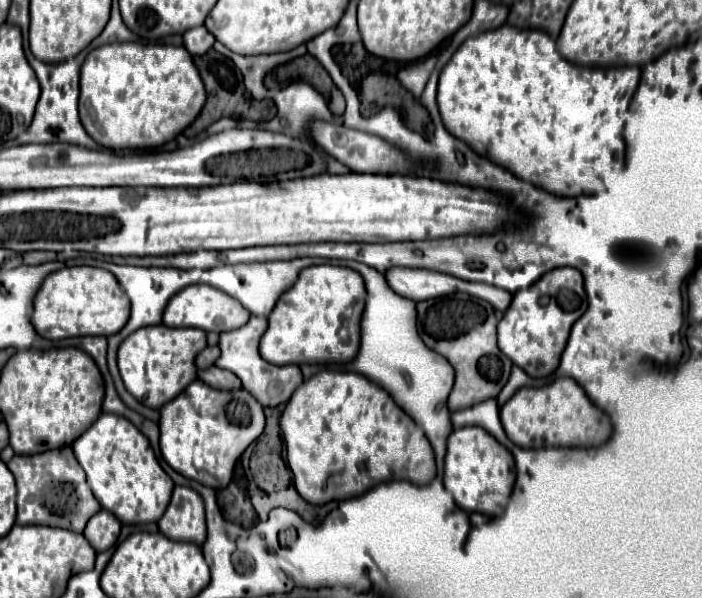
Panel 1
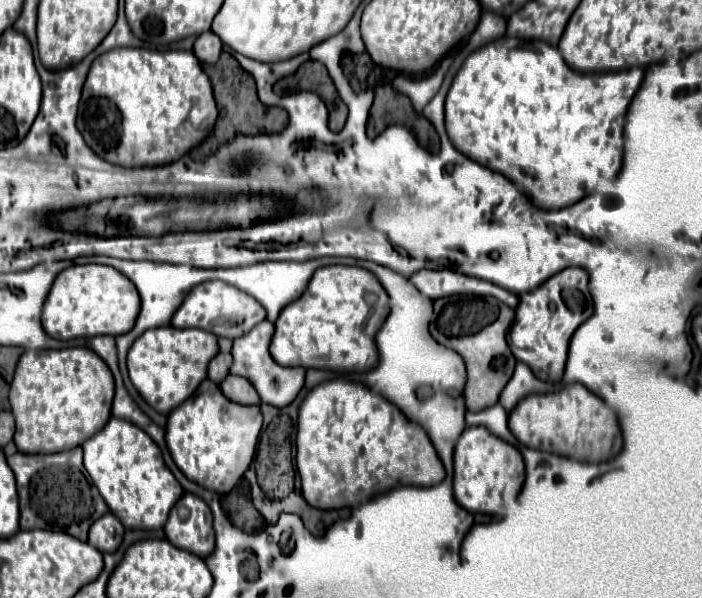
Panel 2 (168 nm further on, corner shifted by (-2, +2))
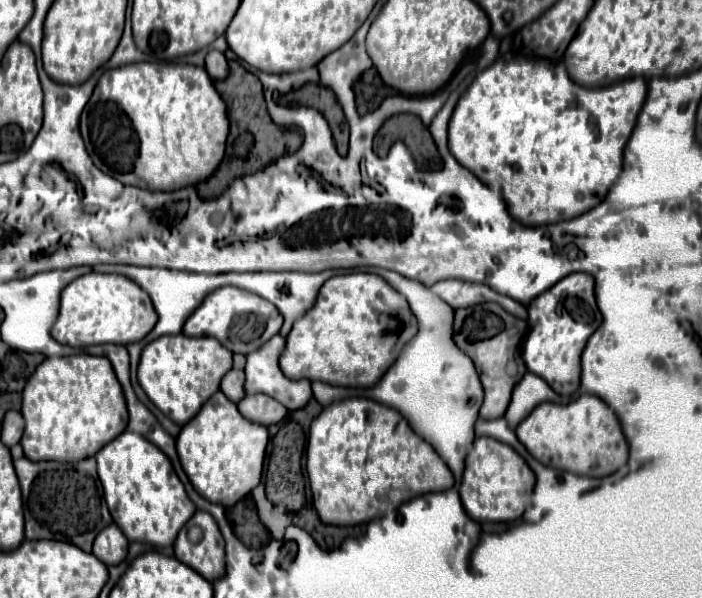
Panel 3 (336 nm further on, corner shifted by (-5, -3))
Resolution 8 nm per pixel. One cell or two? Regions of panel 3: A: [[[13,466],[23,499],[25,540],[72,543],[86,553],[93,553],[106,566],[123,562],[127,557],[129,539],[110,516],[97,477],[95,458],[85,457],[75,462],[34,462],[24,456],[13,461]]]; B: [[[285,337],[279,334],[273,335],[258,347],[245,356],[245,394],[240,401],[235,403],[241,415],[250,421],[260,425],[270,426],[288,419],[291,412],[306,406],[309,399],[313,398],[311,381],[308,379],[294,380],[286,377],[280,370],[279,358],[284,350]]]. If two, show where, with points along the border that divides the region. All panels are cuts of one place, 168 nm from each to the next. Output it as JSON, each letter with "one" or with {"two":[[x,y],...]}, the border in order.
{"A":{"two":[[112,523],[109,523],[95,537],[92,544],[93,552]]},"B":{"two":[[245,393],[262,392],[268,394],[290,412]]}}

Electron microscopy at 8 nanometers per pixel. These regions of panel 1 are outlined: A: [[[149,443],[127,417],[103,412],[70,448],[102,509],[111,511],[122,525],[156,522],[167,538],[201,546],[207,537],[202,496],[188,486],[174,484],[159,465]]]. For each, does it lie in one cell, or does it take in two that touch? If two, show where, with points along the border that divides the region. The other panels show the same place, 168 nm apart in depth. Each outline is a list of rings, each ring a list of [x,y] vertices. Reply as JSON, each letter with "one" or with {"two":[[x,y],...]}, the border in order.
{"A":{"two":[[176,485],[172,489],[168,504],[156,522]]}}

